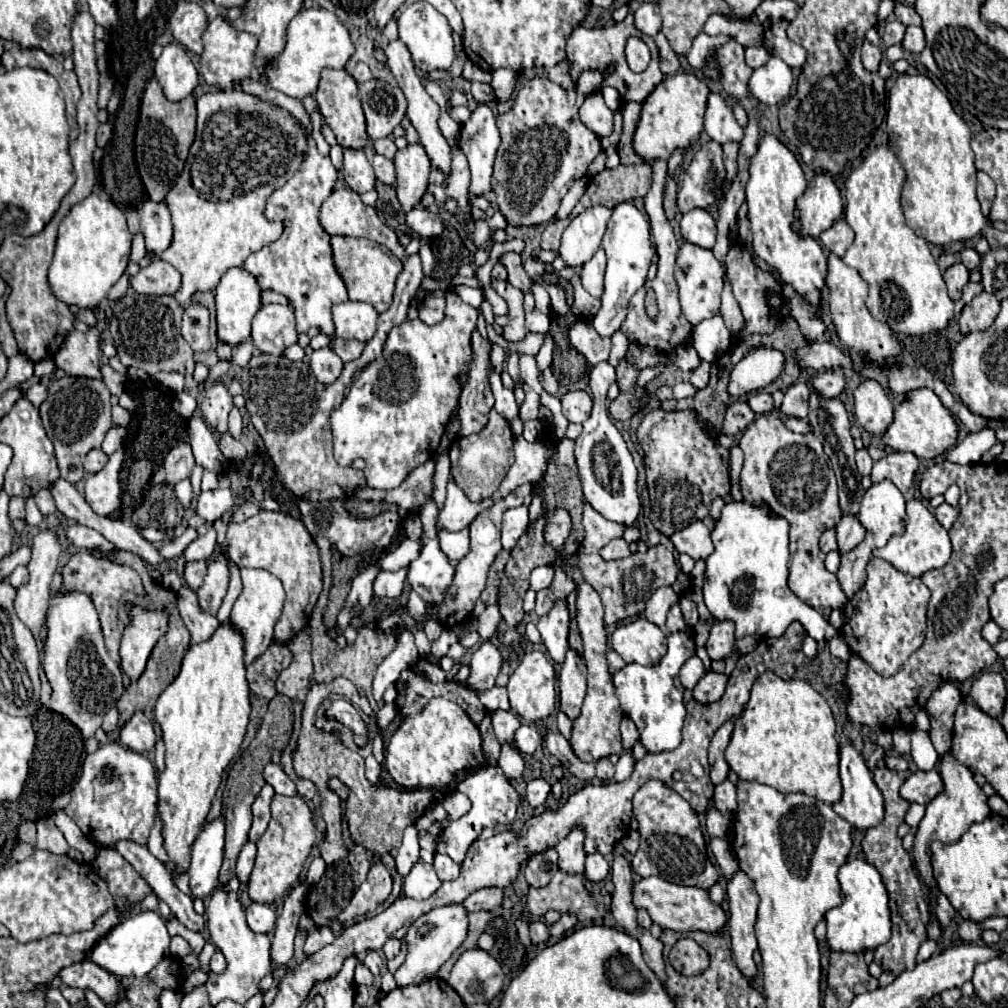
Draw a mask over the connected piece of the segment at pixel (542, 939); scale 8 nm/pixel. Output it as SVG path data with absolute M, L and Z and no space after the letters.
M532 921L532 923L530 923L530 939L532 939L534 945L546 943L548 937L550 937L548 927L546 927L542 921Z

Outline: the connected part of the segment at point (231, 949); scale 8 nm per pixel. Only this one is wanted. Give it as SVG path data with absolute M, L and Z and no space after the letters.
M222 885L218 891L210 895L208 907L208 931L210 941L224 953L226 957L226 971L224 973L208 973L206 991L208 991L208 1003L214 1007L222 999L232 999L240 1005L244 1005L248 999L252 999L260 991L260 981L272 971L270 963L270 939L268 937L256 937L256 933L250 931L246 925L244 909L236 897L236 893L224 893Z

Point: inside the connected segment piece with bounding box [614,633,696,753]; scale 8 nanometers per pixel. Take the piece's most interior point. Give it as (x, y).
(653, 697)

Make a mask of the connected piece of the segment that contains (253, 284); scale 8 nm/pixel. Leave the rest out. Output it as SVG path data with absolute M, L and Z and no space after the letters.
M244 267L228 269L220 283L216 285L216 319L218 319L218 339L228 345L238 345L250 339L250 323L260 309L260 285L254 275L250 275Z

